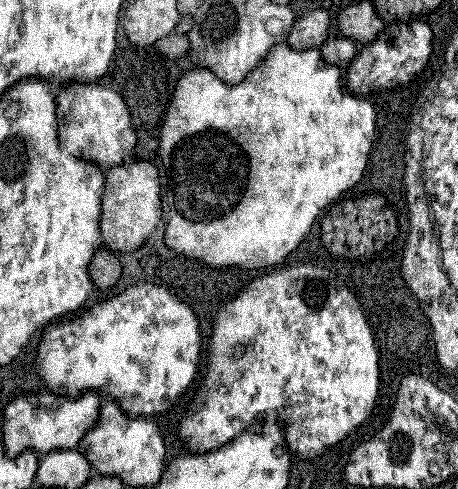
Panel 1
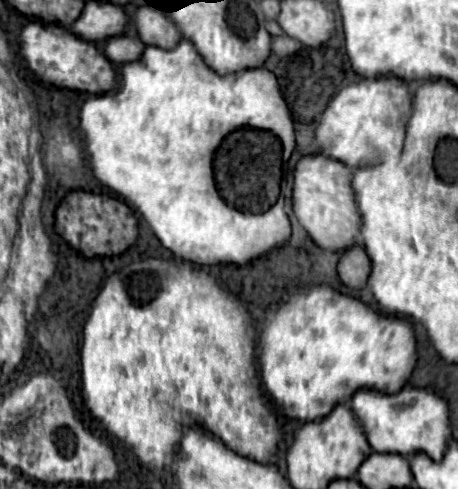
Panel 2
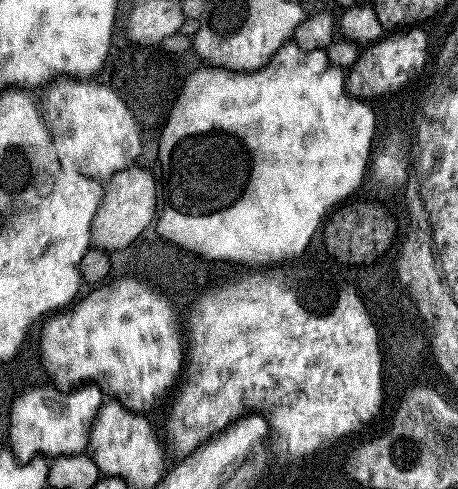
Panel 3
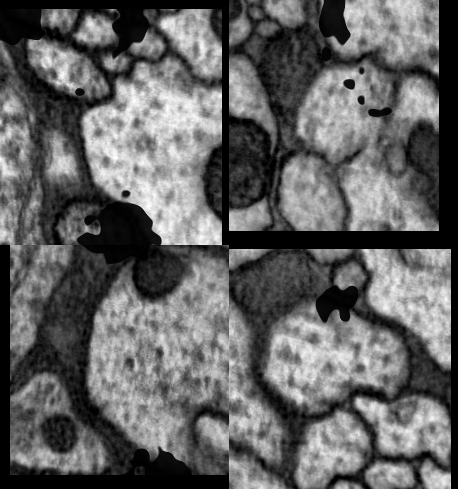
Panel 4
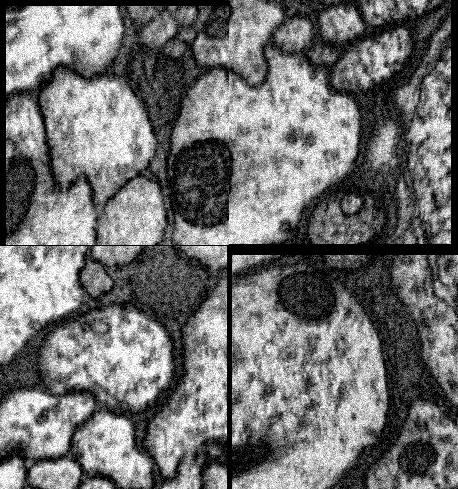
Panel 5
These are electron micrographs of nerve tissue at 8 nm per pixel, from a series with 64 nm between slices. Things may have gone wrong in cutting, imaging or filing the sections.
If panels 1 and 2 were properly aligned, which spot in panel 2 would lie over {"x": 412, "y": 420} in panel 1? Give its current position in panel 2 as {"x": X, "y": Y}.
{"x": 53, "y": 413}

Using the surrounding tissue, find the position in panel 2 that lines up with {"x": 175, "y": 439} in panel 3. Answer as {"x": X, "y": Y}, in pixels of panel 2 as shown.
{"x": 274, "y": 447}

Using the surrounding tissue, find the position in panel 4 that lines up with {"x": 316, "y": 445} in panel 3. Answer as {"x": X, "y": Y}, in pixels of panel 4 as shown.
{"x": 143, "y": 442}

